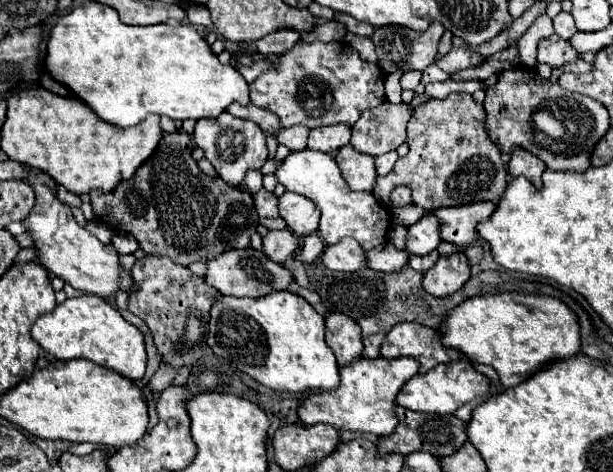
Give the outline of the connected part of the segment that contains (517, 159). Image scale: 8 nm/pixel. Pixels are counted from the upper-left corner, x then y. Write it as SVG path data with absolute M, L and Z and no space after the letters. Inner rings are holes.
M515 147L513 149L513 155L511 155L511 161L509 161L509 173L513 177L527 177L535 187L543 187L543 181L541 181L541 175L545 171L545 161L541 161L539 157L531 155L529 151L521 149L521 147Z

